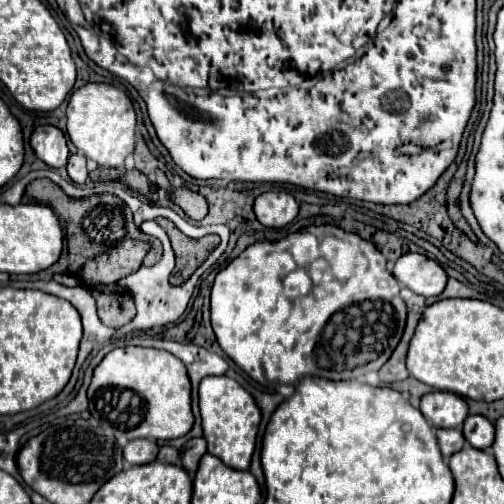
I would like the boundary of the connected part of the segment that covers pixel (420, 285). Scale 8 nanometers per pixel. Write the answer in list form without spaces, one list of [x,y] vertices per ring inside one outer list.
[[[421,253],[401,255],[395,263],[393,275],[401,285],[423,297],[441,295],[447,285],[445,269],[435,259],[429,259]]]

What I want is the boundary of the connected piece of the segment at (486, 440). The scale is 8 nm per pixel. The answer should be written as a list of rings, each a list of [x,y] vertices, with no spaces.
[[[469,415],[463,423],[465,439],[477,449],[489,449],[495,441],[495,427],[483,415]]]

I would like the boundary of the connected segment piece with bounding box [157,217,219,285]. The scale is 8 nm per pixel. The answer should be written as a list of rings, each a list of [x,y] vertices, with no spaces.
[[[159,217],[157,223],[167,231],[173,251],[175,251],[175,257],[177,257],[177,265],[171,273],[171,283],[173,285],[185,283],[193,275],[193,271],[207,259],[207,255],[219,245],[219,237],[209,235],[203,239],[189,239],[181,231],[177,231],[169,219]]]

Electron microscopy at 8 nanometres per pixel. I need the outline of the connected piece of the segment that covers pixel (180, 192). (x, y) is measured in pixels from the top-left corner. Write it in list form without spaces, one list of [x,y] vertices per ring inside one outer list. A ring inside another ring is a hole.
[[[179,187],[171,193],[173,203],[177,203],[191,219],[201,221],[207,215],[207,201],[203,195],[187,189],[187,187]]]

